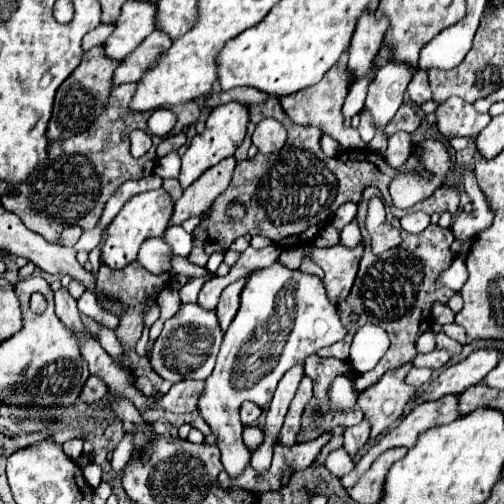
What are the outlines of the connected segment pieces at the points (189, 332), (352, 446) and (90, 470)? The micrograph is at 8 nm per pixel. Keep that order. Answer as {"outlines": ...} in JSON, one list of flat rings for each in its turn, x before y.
{"outlines":[[[182,304,180,310,164,322,164,330,152,348,152,368,154,372,170,382,180,380,206,380,216,362,218,348,222,344,224,332,214,310,204,310,198,304]],[[362,420,360,424,346,428,346,432,344,432,344,450,350,456,354,456,358,452,358,448,362,448,368,442,368,438,370,438,370,422]],[[88,464,84,470,84,480,90,488,98,488,100,484,100,478,102,478,102,468,98,464]]]}

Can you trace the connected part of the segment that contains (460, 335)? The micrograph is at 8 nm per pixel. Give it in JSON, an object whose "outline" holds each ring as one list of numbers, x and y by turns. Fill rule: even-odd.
{"outline":[[448,324,448,326,444,326,444,332,446,332,450,338,454,338,456,342,460,342,462,346,468,344,468,338,466,338,464,330,462,330,458,324]]}

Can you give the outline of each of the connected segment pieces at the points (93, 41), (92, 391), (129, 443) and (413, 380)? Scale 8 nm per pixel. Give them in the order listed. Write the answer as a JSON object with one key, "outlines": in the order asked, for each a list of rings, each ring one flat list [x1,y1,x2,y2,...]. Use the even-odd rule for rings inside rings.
{"outlines":[[[100,24,98,28,90,30,90,32,84,36,84,40,82,40,82,48,84,48,84,51,88,51,90,48,94,48,94,46,100,46,112,32,114,32,114,26]],[[90,376,82,388,82,394,80,394,80,400,82,402,94,402,94,400,100,400,104,394,106,394,108,386,106,382,100,378,100,376]],[[125,434,123,439,114,451,111,465,115,472,122,470,127,464,133,451,133,436,132,434]],[[412,368,408,372,408,376,406,376,406,382,410,386,414,386,414,388,420,388,420,386,424,386,430,380,430,376,432,376,430,368]]]}

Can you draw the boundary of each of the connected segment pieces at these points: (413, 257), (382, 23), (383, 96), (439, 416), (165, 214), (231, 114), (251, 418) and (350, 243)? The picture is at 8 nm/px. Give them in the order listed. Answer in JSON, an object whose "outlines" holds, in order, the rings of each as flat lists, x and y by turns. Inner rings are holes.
{"outlines":[[[430,224,422,234,408,234,400,230,402,244,394,250,390,250,390,260,382,260,372,254,370,244,366,240,364,258,360,260,360,270,354,280,354,286,344,302,338,304,338,314,342,320,342,326,348,330,344,340,318,350,316,354,322,358,340,358,348,360,348,348,352,342,354,332,364,324,376,324,384,328,390,336,390,347,376,367,368,373,360,374,355,379,355,386,359,392,376,384,384,372,396,369,408,361,413,360,418,352,416,340,420,334,424,334,432,326,432,306,434,302,446,304,454,290,446,286,436,286,438,276,452,264,454,254,450,252,450,244,454,242,454,236,450,230,440,228,436,224],[350,314,358,316,358,322,350,320]],[[368,8,358,18,356,30,348,48,348,54,350,54,348,66,354,80,362,78,362,74,370,70,370,62,374,62,374,54,378,54,378,46,382,44,386,30,388,30,386,16,376,18,376,14]],[[388,62,376,72,364,106,366,110,370,110,376,124,376,136,368,144,370,150,380,154,386,152,386,136,382,134,382,126,386,126,390,118,394,118,412,76,414,68,406,62]],[[446,396,442,398,442,402,426,402,422,406,416,406,408,416,404,416,390,432,386,432,356,464,354,464,354,470,346,476,340,478,340,484,344,488,350,488,354,486,354,482,370,468,370,464,386,450,390,448,396,448,396,446,404,446,404,448,412,448,418,434,424,432,424,430,430,430,430,428,436,428,436,426,442,426,442,424,448,424,448,422,454,422,458,418,458,412,456,412,456,404,458,404,458,398,454,396]],[[158,188,158,190,152,190,152,192,144,192,144,194,138,194,138,196,130,198,122,206,122,210,114,218,114,222,108,226,106,242,104,242,102,254,100,254,100,262,106,264,106,266,110,266,112,270,126,268,130,262,136,260,140,244,144,240,154,238,154,236,164,236,172,210,174,210,174,202,164,192,164,188]],[[230,102,230,104,222,104,218,108,214,108,206,120,206,128,202,134,196,134,186,150,186,154,182,156,182,168,180,168,180,176,178,182,182,188,188,188,192,182,196,182,208,168,216,166,220,160,232,156,236,152,236,148,242,144,244,136,246,136,246,126,248,126,248,110,244,104,238,102]],[[244,402,242,404,242,410,240,410,242,426,252,426,258,420,260,414,262,414,262,408,260,406,254,406,252,402]],[[354,218,344,230,342,230,342,244,348,248,354,248,360,242,360,228,358,228,358,220]]]}

